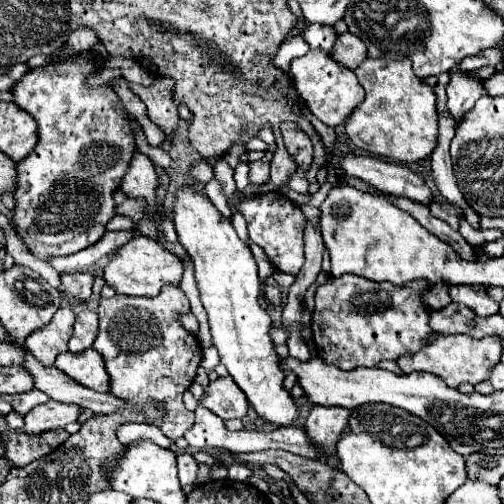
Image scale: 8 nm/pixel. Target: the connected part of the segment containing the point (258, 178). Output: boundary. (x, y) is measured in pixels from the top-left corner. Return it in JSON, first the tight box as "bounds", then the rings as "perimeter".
{"bounds":[249,160,269,184],"perimeter":[[[257,160],[249,164],[249,182],[251,184],[267,184],[269,182],[269,162]]]}

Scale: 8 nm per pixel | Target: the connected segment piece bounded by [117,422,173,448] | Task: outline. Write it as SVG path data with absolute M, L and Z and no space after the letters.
M125 424L117 430L117 438L121 444L131 444L131 442L139 442L139 440L149 440L159 444L161 448L171 448L171 440L161 434L161 430L153 424Z

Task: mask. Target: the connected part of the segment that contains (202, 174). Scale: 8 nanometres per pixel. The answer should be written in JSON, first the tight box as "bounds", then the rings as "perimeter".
{"bounds":[189,160,213,184],"perimeter":[[[197,160],[189,168],[189,176],[195,178],[195,182],[199,182],[199,184],[207,184],[213,178],[213,170],[209,168],[209,164],[205,160]]]}

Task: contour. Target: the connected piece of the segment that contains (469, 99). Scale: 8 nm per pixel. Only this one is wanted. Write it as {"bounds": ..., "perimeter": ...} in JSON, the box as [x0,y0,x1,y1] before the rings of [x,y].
{"bounds":[447,68,487,122],"perimeter":[[[457,68],[449,72],[449,76],[451,80],[447,84],[447,108],[453,114],[455,122],[459,122],[463,114],[467,114],[473,104],[487,94],[487,90],[483,90],[483,78],[473,76],[471,72]]]}

